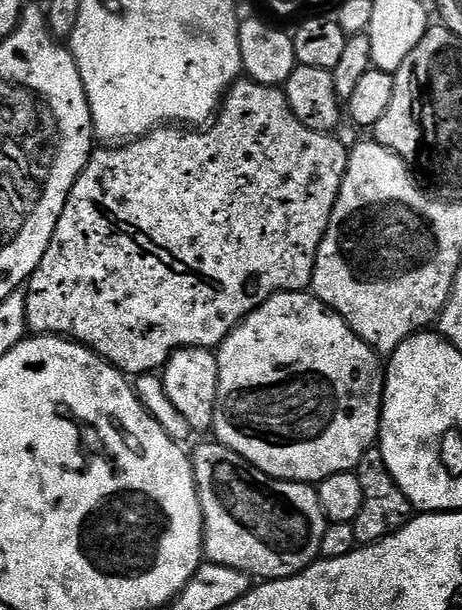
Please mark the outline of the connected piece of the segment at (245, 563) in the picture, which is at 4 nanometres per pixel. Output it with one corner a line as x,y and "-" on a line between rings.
209,441
200,443
190,454
202,509
202,549
205,561
236,568
254,580
290,578
319,561
320,540
324,540
328,523
320,508
317,489
309,482
285,482
282,478
270,478
221,442

